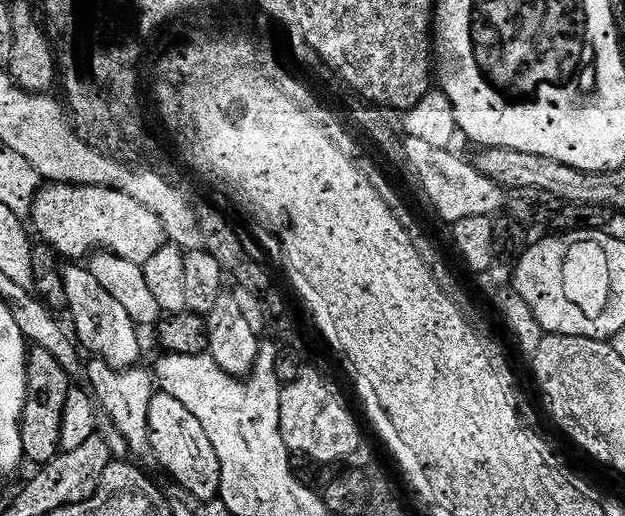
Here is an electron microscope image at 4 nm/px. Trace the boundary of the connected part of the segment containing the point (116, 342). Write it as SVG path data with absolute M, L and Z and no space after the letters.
M66 263L61 266L64 290L67 291L69 310L68 317L74 320L73 336L83 350L86 349L95 358L108 363L114 369L133 369L142 357L142 341L138 338L139 326L134 324L132 315L90 273L89 268L82 269L78 263Z

